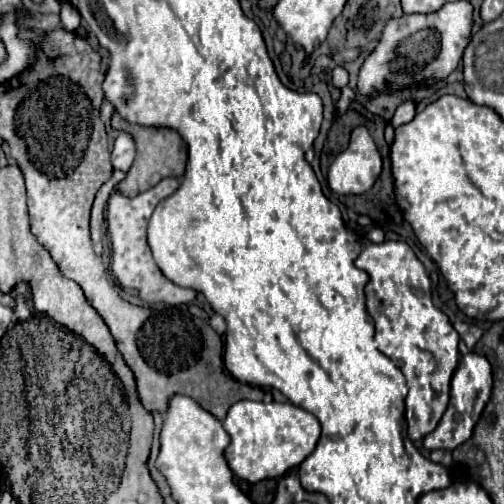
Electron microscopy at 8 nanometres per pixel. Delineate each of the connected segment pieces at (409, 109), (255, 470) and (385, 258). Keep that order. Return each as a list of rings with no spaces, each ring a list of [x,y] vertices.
[[[406,99],[398,105],[398,109],[392,117],[392,123],[394,123],[394,127],[398,127],[402,123],[408,123],[414,115],[416,115],[416,99]]]
[[[278,401],[234,403],[224,419],[224,429],[232,439],[232,443],[226,449],[228,465],[234,471],[234,475],[250,483],[282,477],[288,469],[298,467],[314,451],[322,433],[322,427],[312,413],[292,403],[278,403]]]
[[[386,241],[386,243],[378,243],[378,245],[366,245],[366,249],[358,255],[354,265],[358,269],[366,271],[370,277],[364,291],[366,291],[368,309],[376,321],[374,339],[376,339],[378,349],[384,355],[388,355],[396,365],[406,365],[414,371],[414,377],[408,381],[408,395],[404,399],[404,405],[406,405],[408,439],[418,441],[424,435],[428,435],[430,431],[434,431],[434,427],[438,425],[440,417],[446,411],[446,405],[450,399],[450,379],[452,379],[452,373],[454,373],[458,359],[460,359],[460,353],[458,353],[460,337],[454,331],[454,327],[450,325],[448,317],[438,307],[434,307],[434,303],[432,303],[432,281],[426,275],[424,265],[418,261],[414,251],[406,243]]]

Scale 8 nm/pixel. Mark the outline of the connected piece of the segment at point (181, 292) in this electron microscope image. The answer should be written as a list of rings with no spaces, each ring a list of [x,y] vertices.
[[[170,177],[162,179],[156,187],[136,195],[136,197],[124,197],[118,191],[112,193],[108,201],[108,211],[106,211],[106,223],[108,223],[108,235],[112,241],[112,273],[118,279],[120,287],[130,287],[140,291],[140,299],[146,303],[168,303],[168,305],[182,305],[182,303],[192,303],[196,297],[194,289],[184,289],[174,285],[170,279],[162,275],[158,265],[154,263],[154,257],[150,253],[150,247],[146,243],[146,227],[152,217],[154,207],[164,201],[168,195],[172,195],[178,189],[180,181]]]

